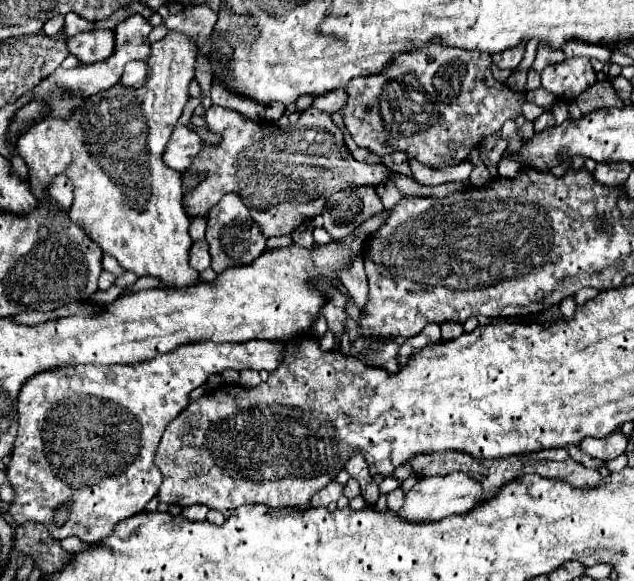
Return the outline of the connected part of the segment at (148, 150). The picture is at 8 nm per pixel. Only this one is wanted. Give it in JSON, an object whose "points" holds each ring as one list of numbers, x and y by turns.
{"points":[[168,33,162,41,156,41,152,47,152,53,148,57,148,79,146,83,140,87,140,89,122,89,122,83,116,83,114,87,106,89,106,91,100,91,92,97,86,97,84,103,80,107,76,107,72,113,70,113,70,119,60,119,60,117,46,117,42,119,40,123,36,123,34,127,30,127,24,135,18,137,16,141,16,151,18,155,24,159,26,167,28,167,28,185,30,185,30,191,34,193,36,199,44,197,44,191,48,187,48,183,56,177,56,175,66,175,68,179,72,179,74,183,74,203,68,211,68,217,70,221,74,221,76,225,80,225,86,235,96,241,104,253,116,257,116,261,126,269,126,271,132,271,136,273,138,277,144,277,144,275,154,275,158,279,162,279,166,285,170,287,188,287,188,285,196,285,198,283,198,273,194,269,190,269,188,265,188,251,190,251,190,245,192,245,192,239,188,235,188,227,190,227,190,217,186,215,184,207,182,207,182,173,170,169,164,161,162,161,162,153,166,149,166,143,170,139,170,133,176,125,176,121,180,119,182,115,182,109,188,101,188,83,194,79,194,43,182,35,182,33]]}

